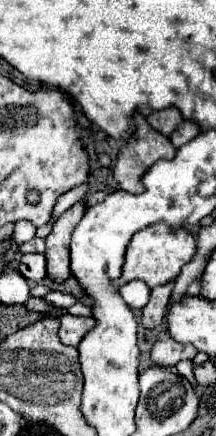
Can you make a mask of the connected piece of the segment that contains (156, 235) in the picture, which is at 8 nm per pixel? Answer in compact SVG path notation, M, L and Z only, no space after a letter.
M154 224L152 228L144 228L142 232L136 232L136 236L132 236L126 248L126 262L122 268L122 276L114 280L114 288L120 288L130 280L144 280L150 288L176 280L182 266L190 262L194 254L196 254L196 240L188 230L170 228L166 224Z

